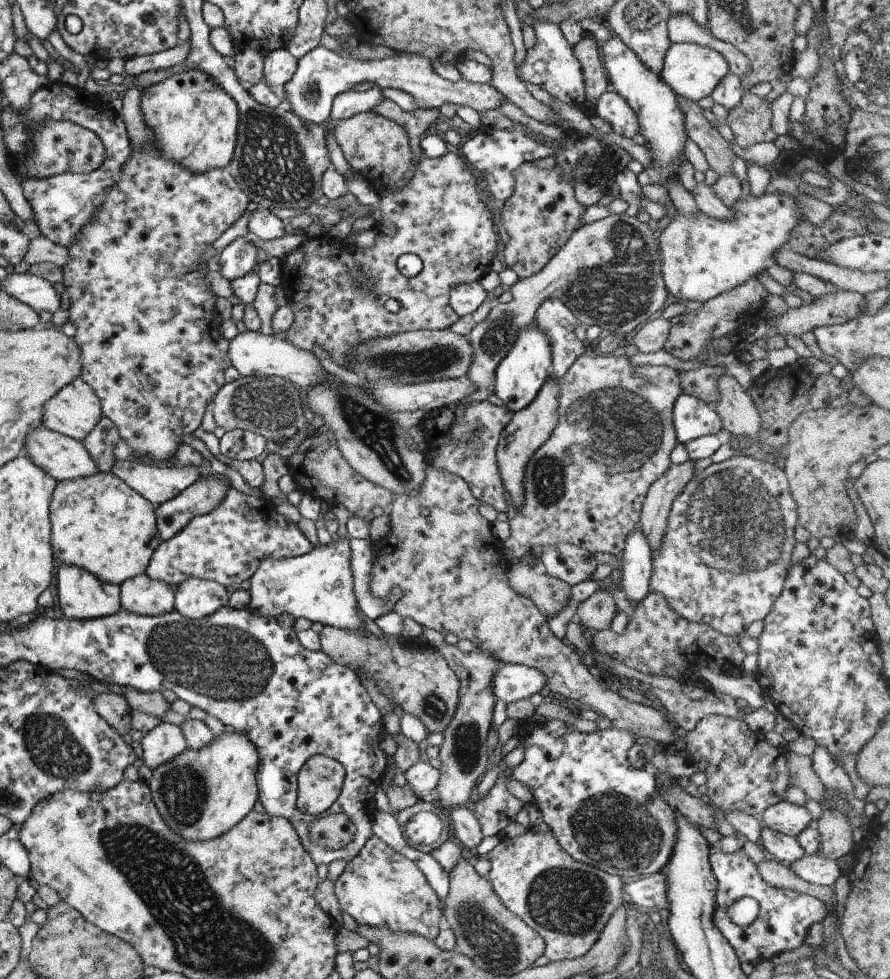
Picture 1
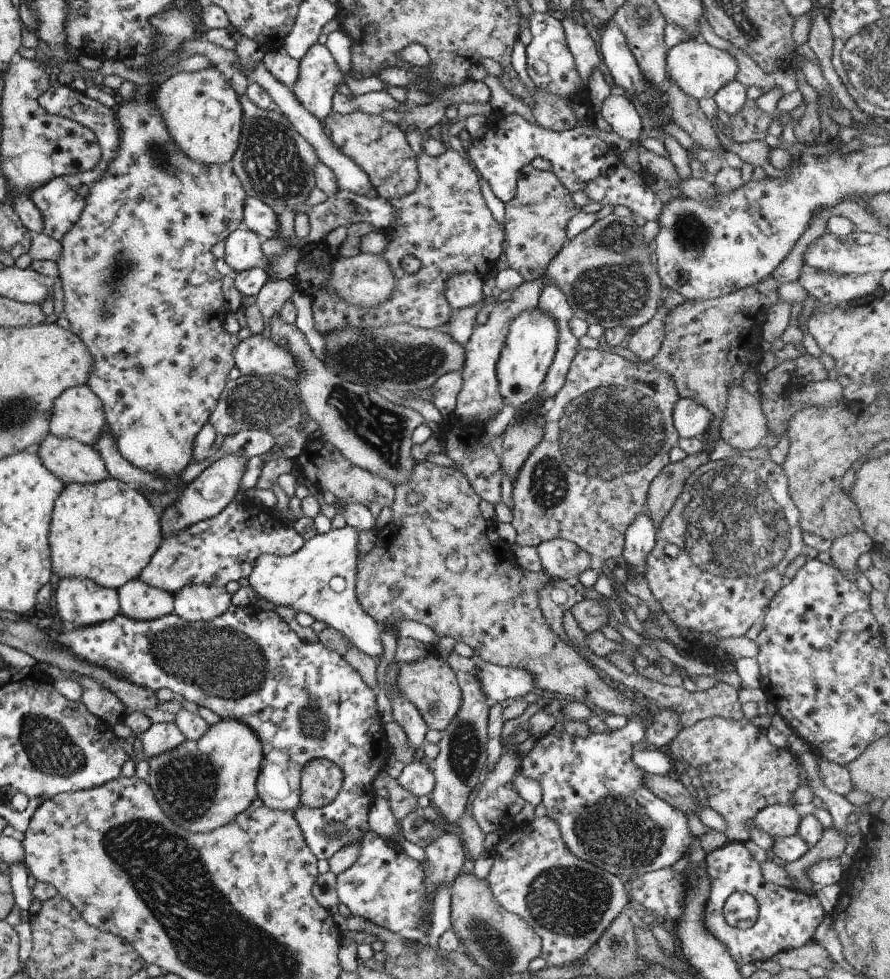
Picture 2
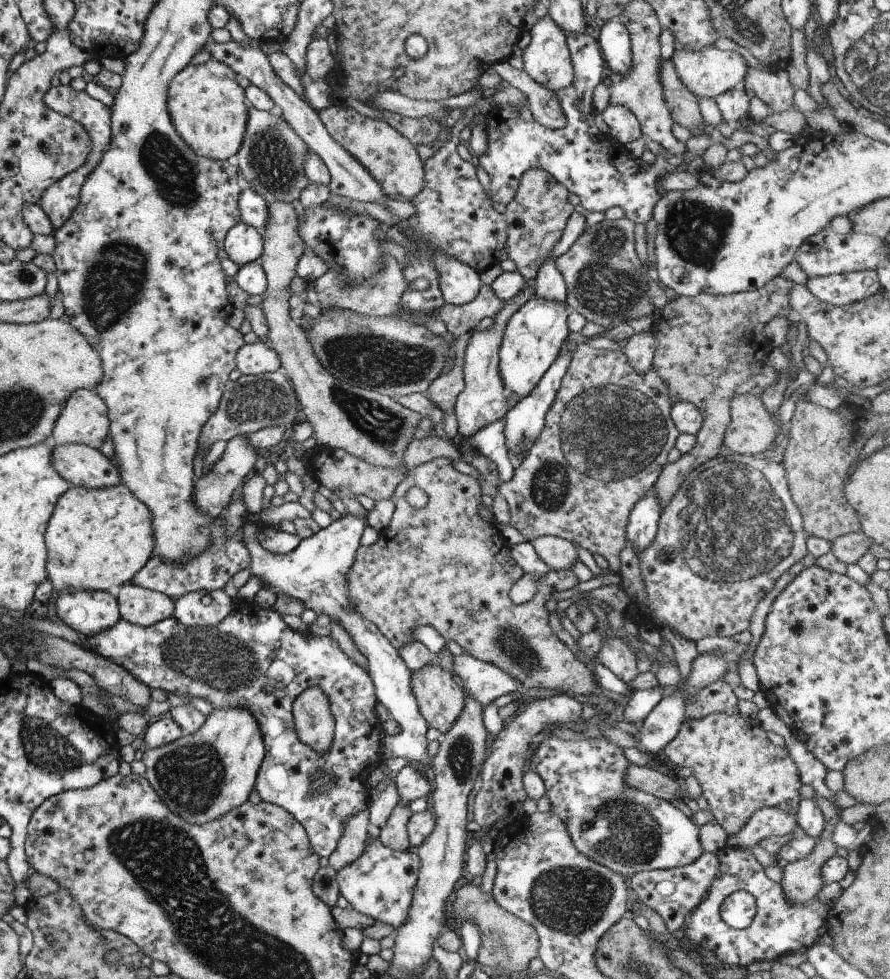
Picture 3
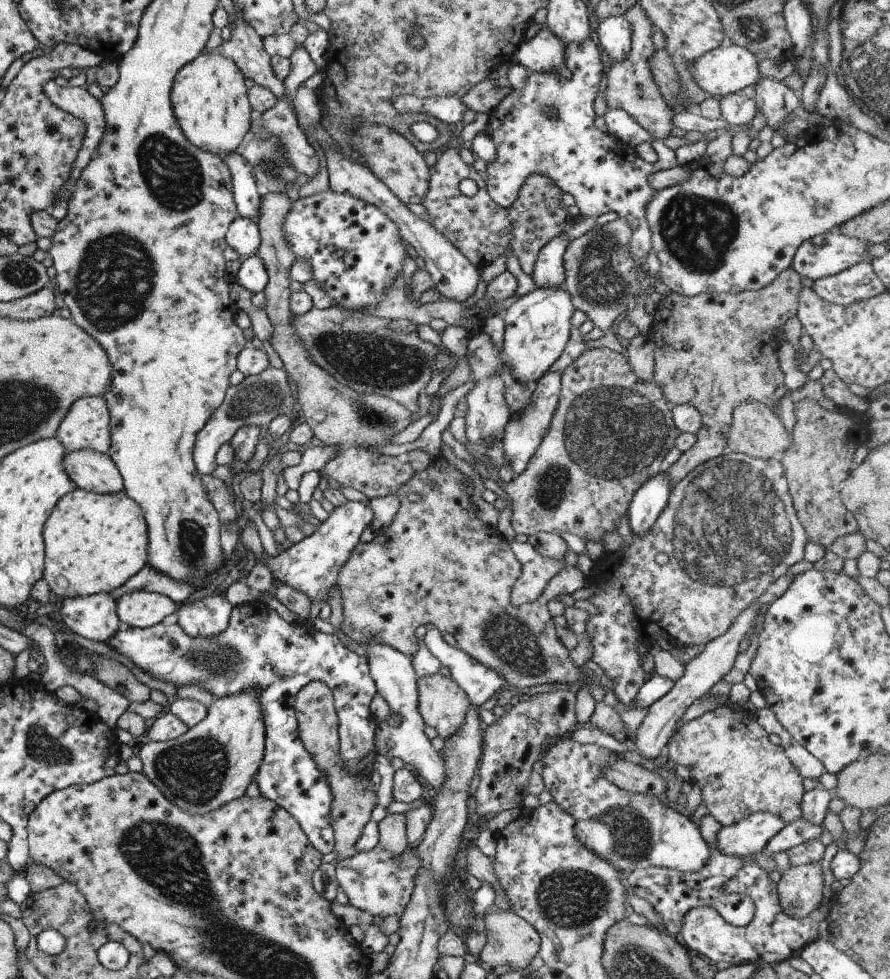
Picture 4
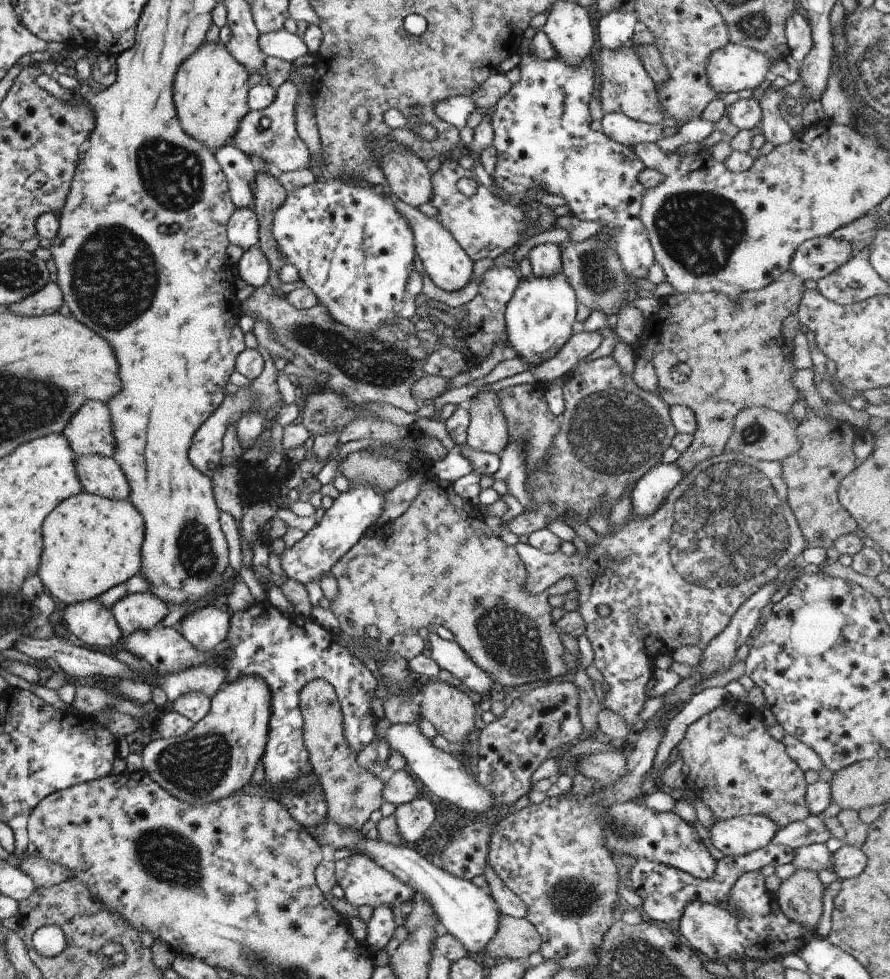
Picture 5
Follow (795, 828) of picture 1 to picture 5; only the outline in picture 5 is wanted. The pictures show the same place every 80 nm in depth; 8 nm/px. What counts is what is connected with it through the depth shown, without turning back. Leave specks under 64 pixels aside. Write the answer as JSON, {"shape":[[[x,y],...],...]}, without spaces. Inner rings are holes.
{"shape":[[[751,814],[714,820],[707,834],[710,844],[723,856],[736,857],[763,848],[778,829],[765,815]]]}

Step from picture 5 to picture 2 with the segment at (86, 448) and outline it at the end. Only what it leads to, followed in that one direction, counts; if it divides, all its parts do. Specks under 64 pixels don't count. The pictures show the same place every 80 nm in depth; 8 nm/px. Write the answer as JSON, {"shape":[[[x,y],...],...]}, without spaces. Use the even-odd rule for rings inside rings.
{"shape":[[[85,385],[65,389],[52,402],[52,414],[48,420],[48,432],[59,438],[72,438],[86,445],[95,444],[101,436],[100,428],[106,423],[101,401]]]}

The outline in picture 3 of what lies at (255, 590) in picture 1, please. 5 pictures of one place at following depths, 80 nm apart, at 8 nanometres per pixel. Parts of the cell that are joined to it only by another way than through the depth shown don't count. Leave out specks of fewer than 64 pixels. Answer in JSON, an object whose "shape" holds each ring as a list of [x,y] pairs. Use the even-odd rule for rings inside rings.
{"shape":[[[248,514],[241,526],[244,545],[249,553],[249,572],[255,576],[262,587],[273,590],[275,595],[285,594],[289,598],[299,600],[305,609],[313,610],[316,615],[327,614],[329,621],[337,622],[351,637],[355,648],[367,660],[368,676],[373,684],[376,700],[381,703],[389,718],[392,719],[399,728],[399,734],[382,733],[379,740],[379,758],[381,762],[389,758],[403,758],[407,762],[421,762],[427,769],[433,770],[431,757],[427,756],[427,740],[424,733],[428,729],[425,720],[418,712],[413,692],[411,692],[411,672],[397,650],[379,633],[379,630],[365,618],[353,612],[349,606],[349,596],[347,596],[347,572],[353,564],[353,558],[357,547],[361,544],[361,536],[365,525],[363,518],[351,516],[351,514],[341,514],[340,520],[331,523],[307,538],[301,539],[299,544],[291,551],[282,555],[270,553],[263,550],[257,542],[257,534],[254,534],[254,527],[259,526],[261,517],[258,514]]]}

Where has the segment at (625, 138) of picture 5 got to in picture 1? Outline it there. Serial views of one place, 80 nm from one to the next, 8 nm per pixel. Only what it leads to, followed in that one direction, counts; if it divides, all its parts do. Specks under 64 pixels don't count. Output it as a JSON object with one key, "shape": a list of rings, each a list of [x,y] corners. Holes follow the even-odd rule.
{"shape":[[[615,91],[599,95],[593,106],[594,114],[609,124],[615,136],[631,138],[639,130],[633,110]]]}

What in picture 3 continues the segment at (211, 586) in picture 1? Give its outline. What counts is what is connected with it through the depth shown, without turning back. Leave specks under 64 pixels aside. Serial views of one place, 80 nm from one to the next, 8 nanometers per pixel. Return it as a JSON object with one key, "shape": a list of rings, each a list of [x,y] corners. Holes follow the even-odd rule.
{"shape":[[[223,589],[189,592],[174,600],[172,617],[187,628],[209,628],[229,614],[233,603]]]}

